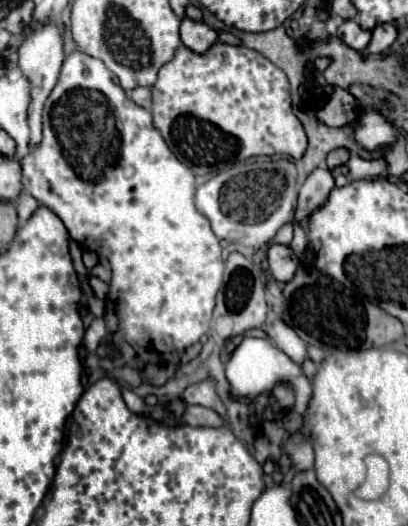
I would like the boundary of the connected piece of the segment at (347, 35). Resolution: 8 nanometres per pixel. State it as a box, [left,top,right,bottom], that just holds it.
[337,19,371,51]

